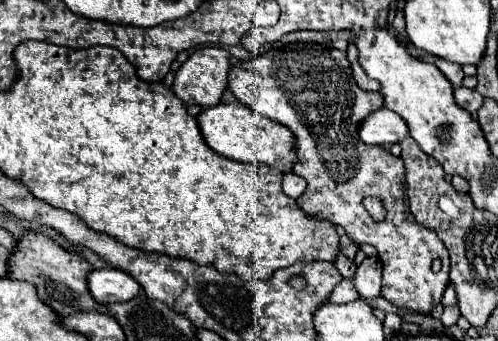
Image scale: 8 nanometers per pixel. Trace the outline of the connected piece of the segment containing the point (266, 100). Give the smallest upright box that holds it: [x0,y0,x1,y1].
[228,44,450,314]

